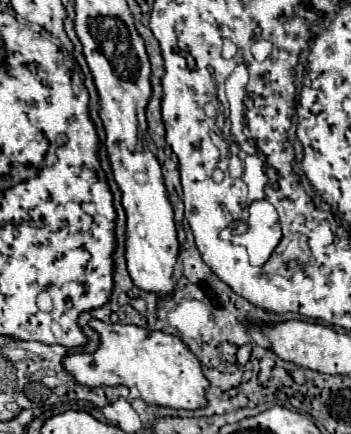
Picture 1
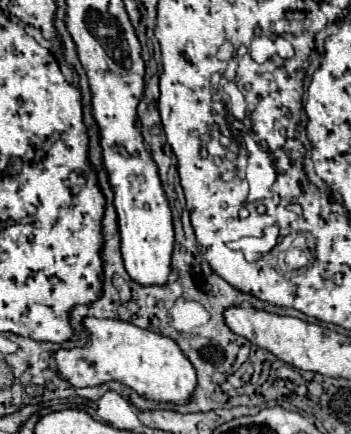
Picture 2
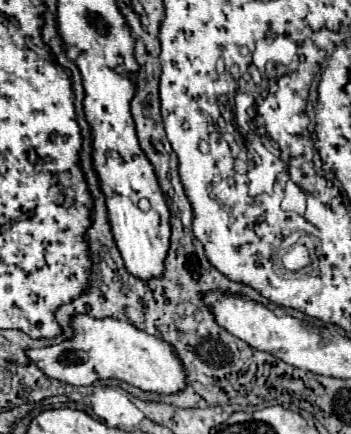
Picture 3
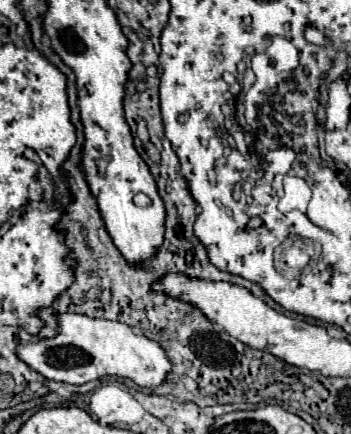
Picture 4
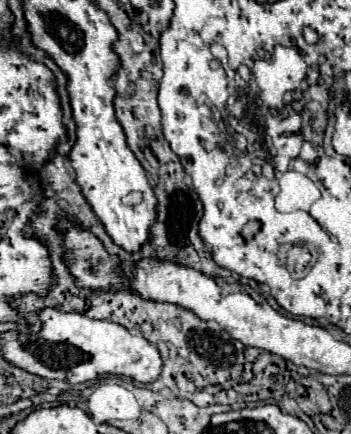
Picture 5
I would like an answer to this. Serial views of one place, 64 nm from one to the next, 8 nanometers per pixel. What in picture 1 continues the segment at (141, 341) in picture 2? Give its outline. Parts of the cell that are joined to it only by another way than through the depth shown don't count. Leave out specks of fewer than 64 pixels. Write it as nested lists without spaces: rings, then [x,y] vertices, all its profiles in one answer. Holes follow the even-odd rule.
[[[90,320],[90,328],[94,328],[100,336],[100,344],[96,352],[84,354],[74,352],[62,358],[62,366],[74,380],[82,386],[116,386],[124,384],[130,390],[138,392],[138,396],[156,406],[168,408],[186,408],[196,410],[206,406],[206,388],[208,380],[204,378],[196,356],[186,348],[186,344],[170,334],[152,332],[132,324],[106,324],[102,320]]]

